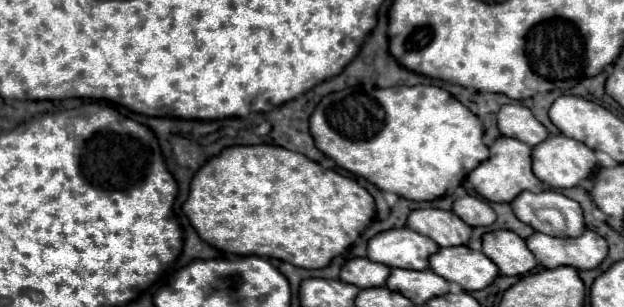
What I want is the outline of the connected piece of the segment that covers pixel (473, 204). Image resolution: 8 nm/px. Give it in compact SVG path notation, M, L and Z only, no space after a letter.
M462 196L454 200L452 210L470 226L490 226L496 220L496 212L490 208L486 200L476 196Z

